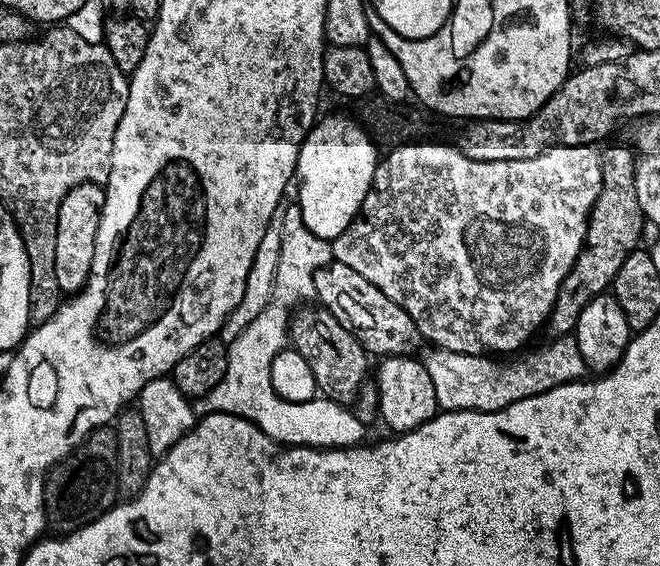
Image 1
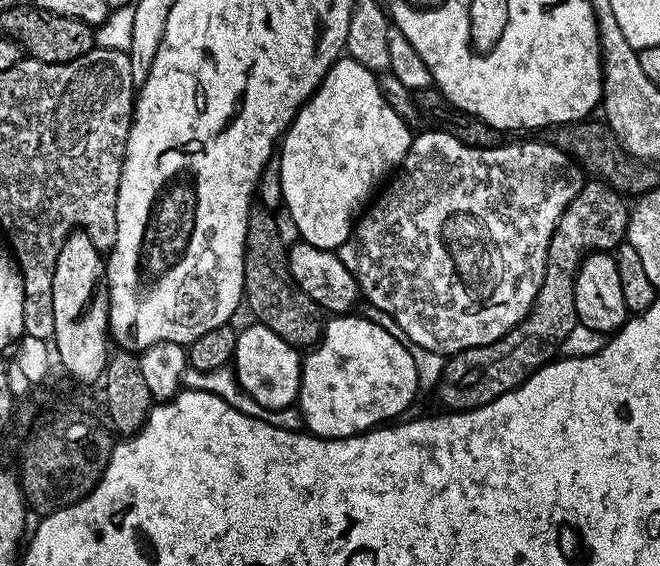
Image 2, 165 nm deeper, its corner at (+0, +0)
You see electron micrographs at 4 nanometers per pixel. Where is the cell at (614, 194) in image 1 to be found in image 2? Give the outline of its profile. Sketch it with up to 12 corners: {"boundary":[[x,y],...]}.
{"boundary":[[585,183],[550,238],[542,286],[501,340],[447,357],[445,409],[517,388],[578,323],[576,269],[625,239],[625,197]]}

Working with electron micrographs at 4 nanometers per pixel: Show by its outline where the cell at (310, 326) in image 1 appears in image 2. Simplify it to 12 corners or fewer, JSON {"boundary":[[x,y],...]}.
{"boundary":[[248,213],[244,299],[251,319],[297,350],[322,309],[293,283],[276,216]]}

